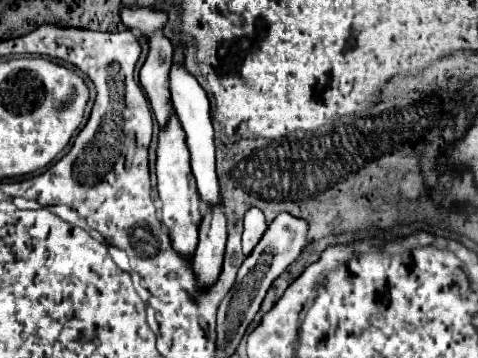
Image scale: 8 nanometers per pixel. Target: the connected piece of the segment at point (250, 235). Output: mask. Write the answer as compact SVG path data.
M250 209L244 217L244 233L242 233L242 251L244 257L248 257L252 253L252 249L258 245L258 241L262 239L264 231L268 229L264 213L260 209Z

